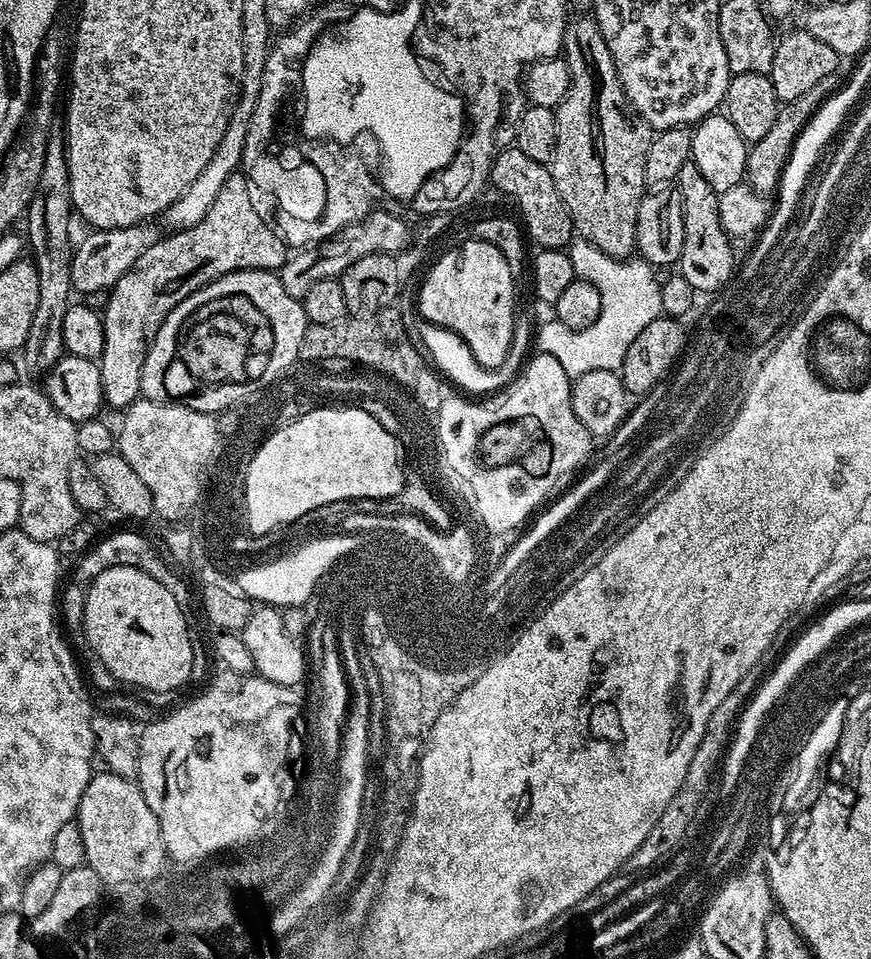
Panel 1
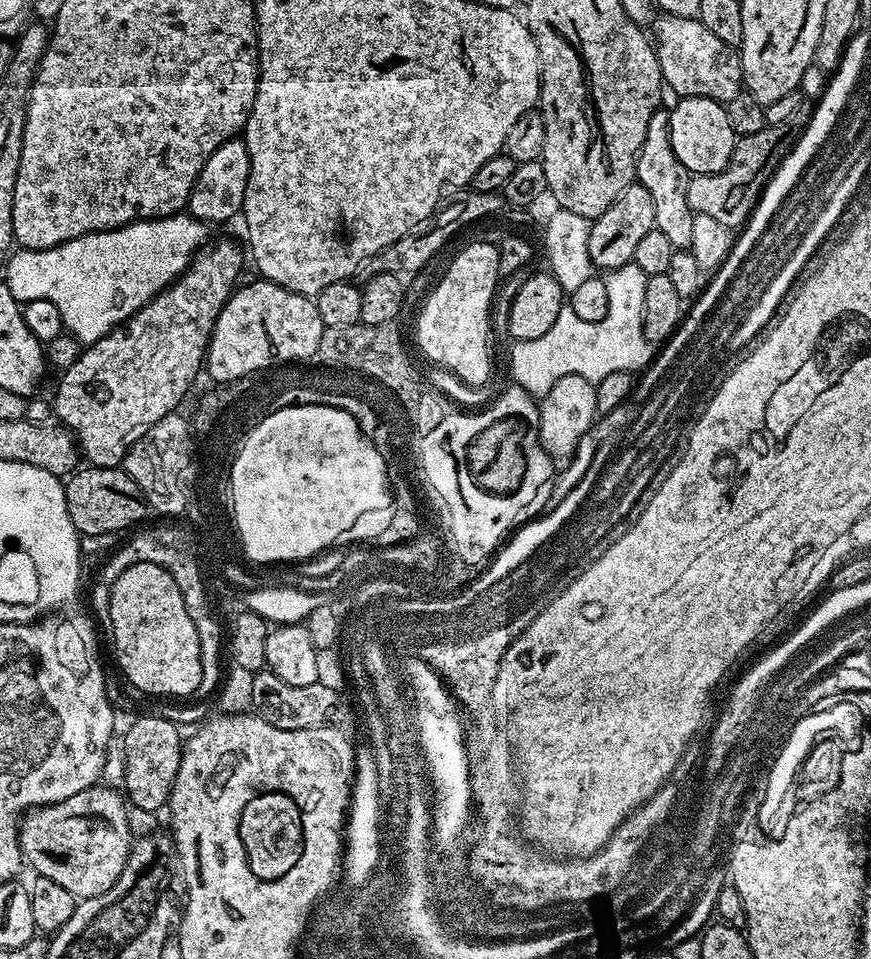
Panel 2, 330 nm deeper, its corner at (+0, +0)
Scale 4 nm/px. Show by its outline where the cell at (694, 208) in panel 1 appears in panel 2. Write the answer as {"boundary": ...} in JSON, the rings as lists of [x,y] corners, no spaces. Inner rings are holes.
{"boundary":[[[657,110],[650,118],[650,126],[646,130],[646,142],[642,142],[642,150],[636,163],[636,180],[646,190],[650,190],[650,198],[654,198],[654,214],[656,228],[670,238],[677,250],[690,249],[690,226],[692,225],[693,210],[686,202],[686,190],[690,173],[682,162],[678,162],[678,154],[674,154],[674,146],[670,142],[669,113]]]}

